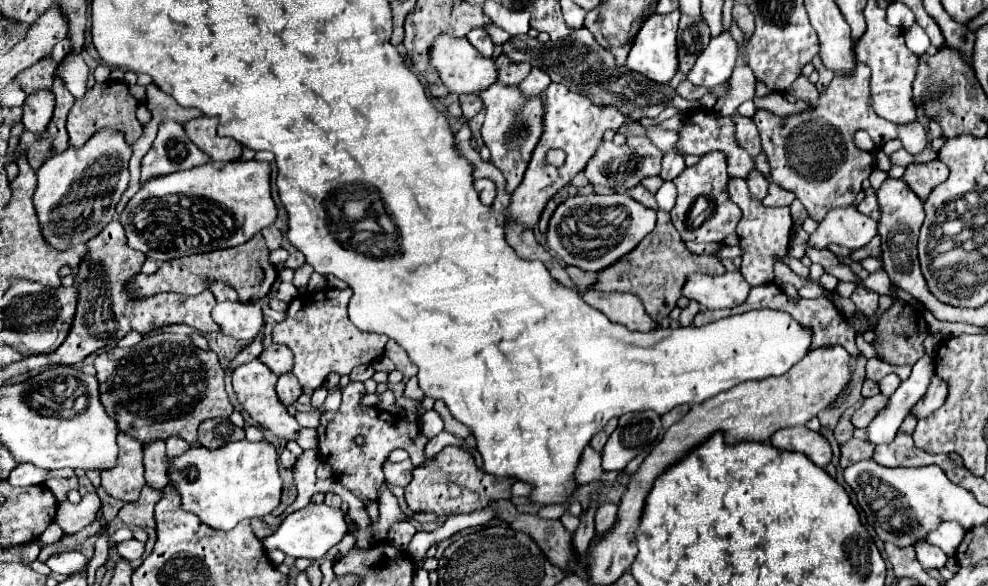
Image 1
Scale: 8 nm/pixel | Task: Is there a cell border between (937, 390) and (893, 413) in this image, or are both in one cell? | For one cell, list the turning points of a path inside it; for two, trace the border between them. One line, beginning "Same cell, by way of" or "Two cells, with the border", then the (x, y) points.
Two cells, with the border (911, 413), (911, 409), (914, 408), (914, 406), (926, 395), (932, 376), (935, 373)

